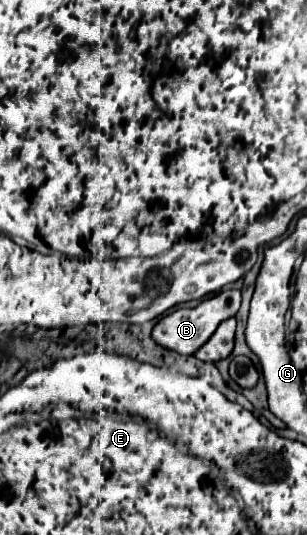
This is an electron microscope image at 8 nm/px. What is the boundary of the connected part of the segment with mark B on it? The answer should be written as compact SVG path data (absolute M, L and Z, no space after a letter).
M228 289L228 291L220 291L218 295L214 295L210 299L204 299L198 307L180 307L180 309L172 311L170 315L164 315L156 323L152 337L158 345L162 345L166 349L172 349L180 355L194 355L214 335L214 331L218 329L218 325L222 321L226 321L238 313L240 301L242 301L240 289Z

